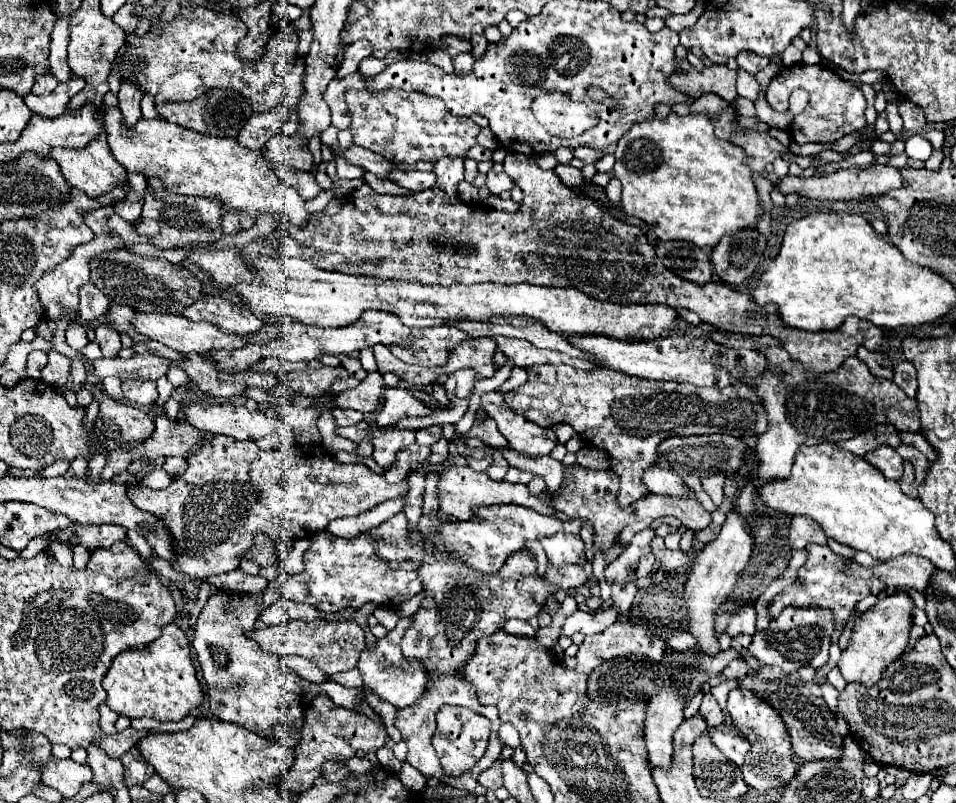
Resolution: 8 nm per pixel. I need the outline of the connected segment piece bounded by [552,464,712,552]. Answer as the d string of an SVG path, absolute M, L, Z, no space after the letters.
M580 464L574 466L566 466L564 470L564 484L560 486L560 490L556 492L552 506L556 510L562 510L564 514L572 516L572 518L590 518L594 522L594 552L606 552L610 550L616 542L622 544L622 548L626 548L630 544L630 540L634 538L634 534L642 532L644 528L648 528L656 518L660 516L676 516L682 520L682 524L694 532L706 528L710 524L710 512L706 512L702 508L702 504L696 500L694 492L690 490L688 498L680 498L680 496L656 496L656 494L646 494L644 498L640 498L636 504L620 508L618 506L618 488L620 488L620 478L610 470L592 470L592 468L584 468Z

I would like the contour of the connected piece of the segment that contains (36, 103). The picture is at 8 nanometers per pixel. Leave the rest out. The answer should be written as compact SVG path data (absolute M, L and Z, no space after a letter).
M74 76L74 80L66 80L66 82L60 82L56 86L56 90L52 94L46 94L46 96L34 96L34 94L28 94L24 98L26 106L34 112L34 114L40 114L40 116L62 116L68 108L68 102L72 98L72 84L74 84L74 94L82 90L82 86L86 84L84 80L80 80L78 76Z

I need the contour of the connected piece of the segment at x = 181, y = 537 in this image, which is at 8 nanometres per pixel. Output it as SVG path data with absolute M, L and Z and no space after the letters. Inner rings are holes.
M212 436L210 440L204 440L200 450L190 454L188 468L182 476L172 478L170 486L164 490L150 490L148 486L126 486L126 494L130 502L144 510L154 514L164 522L164 526L170 532L172 540L172 568L188 580L182 584L182 596L184 596L184 610L188 614L190 604L198 598L200 584L214 574L236 570L242 556L248 554L250 546L254 544L254 538L258 534L268 534L270 540L300 540L308 538L328 526L328 522L342 518L342 516L356 516L372 506L404 496L408 492L408 482L402 480L400 484L388 484L382 474L372 472L364 464L340 464L332 458L332 454L326 452L322 444L308 444L308 446L288 446L288 448L272 448L272 450L260 450L254 440L234 440L228 436ZM236 460L244 460L240 466L236 466Z

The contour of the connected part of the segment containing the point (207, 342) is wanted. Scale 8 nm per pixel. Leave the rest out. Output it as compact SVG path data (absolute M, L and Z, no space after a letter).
M136 312L134 318L132 318L132 326L136 328L136 332L140 332L142 336L150 338L150 340L156 340L156 342L162 342L166 344L168 348L172 350L178 350L182 354L190 354L190 352L196 352L196 354L206 354L208 350L220 350L220 348L238 348L242 346L242 342L250 340L248 336L228 336L228 334L222 334L220 330L216 330L216 326L212 326L210 322L192 322L184 316L174 316L174 314L160 314L160 312Z

